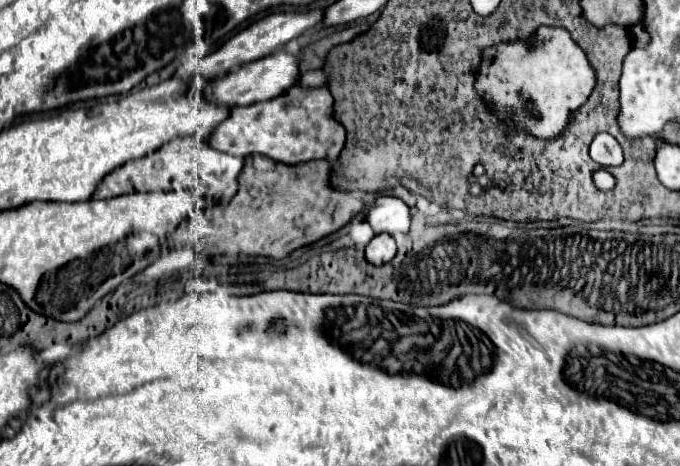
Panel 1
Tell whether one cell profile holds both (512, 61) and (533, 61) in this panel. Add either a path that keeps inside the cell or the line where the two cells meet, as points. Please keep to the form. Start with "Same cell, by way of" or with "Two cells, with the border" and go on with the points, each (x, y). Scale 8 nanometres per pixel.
Same cell, by way of (522, 64)

